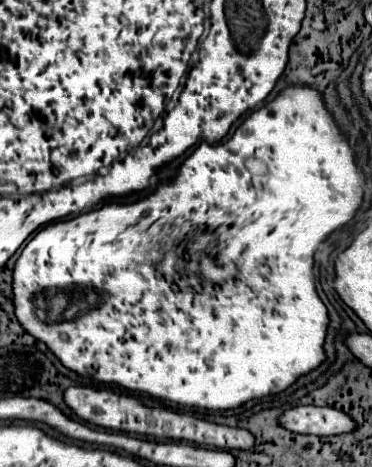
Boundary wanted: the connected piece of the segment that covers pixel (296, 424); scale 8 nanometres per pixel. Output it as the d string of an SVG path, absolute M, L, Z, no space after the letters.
M294 407L288 409L280 423L292 433L310 433L310 435L342 435L356 429L356 421L338 409L332 407Z

